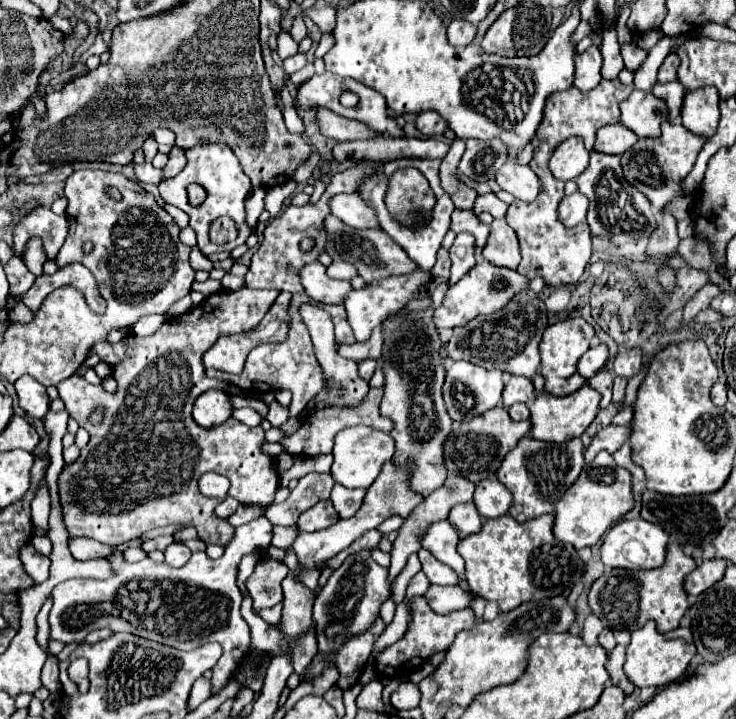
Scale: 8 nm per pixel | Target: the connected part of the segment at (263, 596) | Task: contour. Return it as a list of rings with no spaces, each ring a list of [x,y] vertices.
[[[263,559],[257,563],[253,575],[247,579],[247,589],[253,597],[255,613],[259,613],[265,607],[277,605],[283,599],[281,581],[287,577],[287,573],[287,565],[275,559]]]

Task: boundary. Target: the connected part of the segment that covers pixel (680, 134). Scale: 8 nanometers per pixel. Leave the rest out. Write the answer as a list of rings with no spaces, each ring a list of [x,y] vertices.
[[[665,119],[661,123],[661,135],[659,137],[647,137],[639,139],[631,149],[627,149],[621,155],[621,167],[625,173],[625,179],[635,185],[655,207],[655,211],[665,211],[679,195],[685,195],[681,183],[693,169],[693,161],[699,155],[699,149],[707,143],[703,135],[695,135],[691,131],[685,131],[683,125],[671,123]]]

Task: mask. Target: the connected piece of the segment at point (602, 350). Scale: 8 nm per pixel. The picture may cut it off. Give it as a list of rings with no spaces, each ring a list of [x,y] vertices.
[[[601,343],[601,345],[585,351],[585,355],[577,363],[577,371],[585,379],[591,379],[597,371],[601,371],[607,365],[607,359],[609,359],[609,349],[607,349],[607,345]]]

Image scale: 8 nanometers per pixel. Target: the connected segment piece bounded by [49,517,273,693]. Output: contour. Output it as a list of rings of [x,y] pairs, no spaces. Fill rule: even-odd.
[[[257,517],[251,523],[235,529],[235,537],[225,547],[223,557],[209,559],[207,553],[193,553],[181,569],[173,569],[167,563],[155,563],[149,557],[137,563],[129,563],[125,561],[123,553],[113,553],[107,557],[113,567],[113,577],[103,581],[69,579],[51,591],[51,639],[61,643],[83,641],[91,631],[109,627],[113,633],[127,631],[183,651],[217,641],[223,647],[223,663],[215,665],[215,675],[211,679],[213,693],[217,693],[233,675],[235,665],[249,651],[251,635],[245,619],[239,613],[241,593],[235,585],[239,563],[247,553],[267,551],[271,539],[273,529],[267,529],[267,519]],[[159,583],[163,583],[161,587],[167,593],[161,601],[149,597],[151,589]]]

